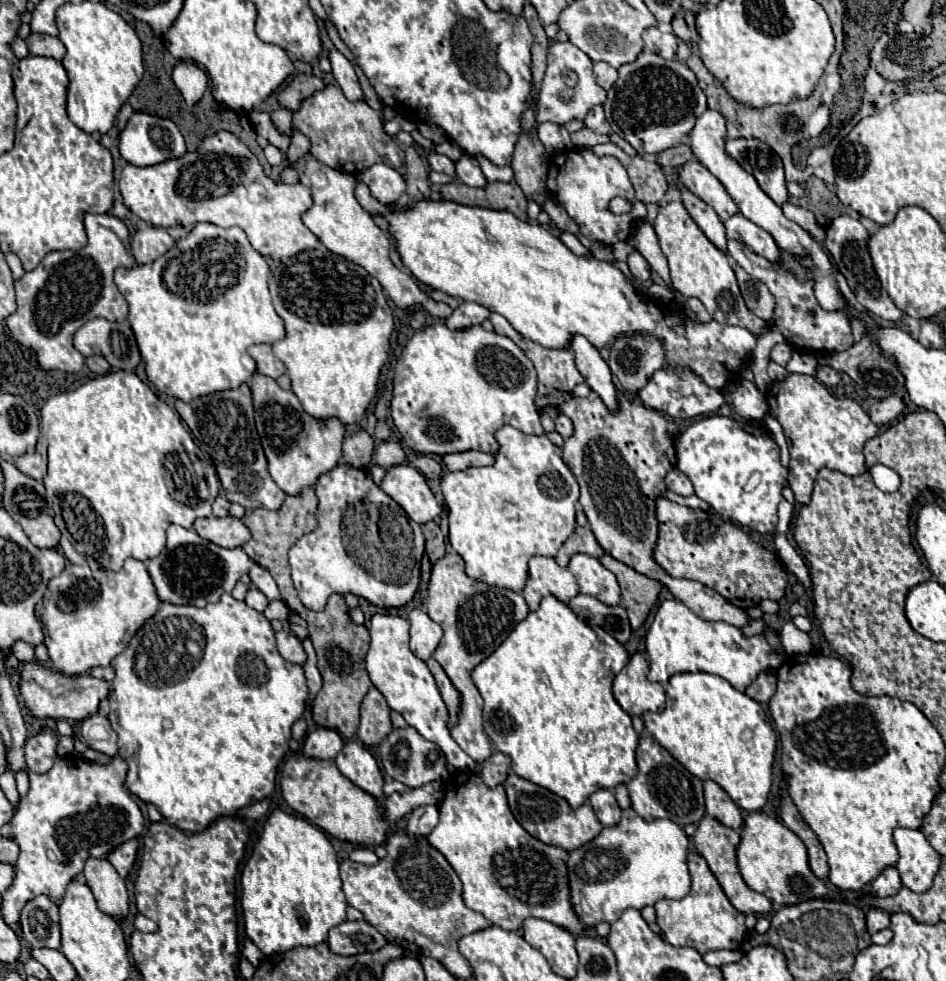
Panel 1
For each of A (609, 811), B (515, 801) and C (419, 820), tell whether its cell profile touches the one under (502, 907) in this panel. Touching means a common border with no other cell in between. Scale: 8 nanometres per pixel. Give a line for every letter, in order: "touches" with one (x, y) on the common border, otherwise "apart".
A: apart
B: touches (525, 829)
C: touches (437, 821)

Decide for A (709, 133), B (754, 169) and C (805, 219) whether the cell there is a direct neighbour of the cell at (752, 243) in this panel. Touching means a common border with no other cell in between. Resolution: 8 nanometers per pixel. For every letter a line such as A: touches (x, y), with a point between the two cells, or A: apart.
A: touches (762, 229)
B: apart
C: apart

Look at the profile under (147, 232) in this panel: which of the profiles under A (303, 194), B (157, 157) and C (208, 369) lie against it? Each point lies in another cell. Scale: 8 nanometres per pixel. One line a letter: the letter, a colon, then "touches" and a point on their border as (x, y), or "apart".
A: touches (153, 225)
B: apart
C: touches (157, 257)

